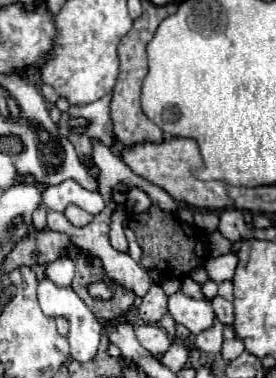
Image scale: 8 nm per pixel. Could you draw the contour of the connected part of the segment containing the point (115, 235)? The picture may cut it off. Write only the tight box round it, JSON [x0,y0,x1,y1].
[109,206,129,252]

